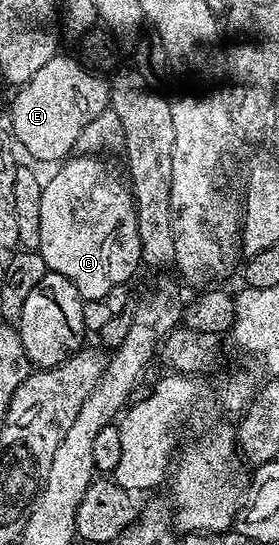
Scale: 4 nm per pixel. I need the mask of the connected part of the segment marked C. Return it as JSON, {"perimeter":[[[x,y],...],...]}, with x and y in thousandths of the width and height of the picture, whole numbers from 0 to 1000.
{"perimeter":[[[341,283],[258,284],[201,306],[211,310],[204,310],[183,325],[165,325],[154,339],[154,354],[147,356],[147,444],[140,446],[133,461],[154,468],[154,479],[168,483],[168,490],[179,497],[247,510],[247,517],[262,517],[262,525],[276,525],[283,541],[297,545],[301,552],[380,552],[391,532],[405,532],[405,525],[455,521],[459,516],[466,516],[466,506],[477,505],[495,492],[505,492],[509,479],[505,437],[495,435],[495,400],[473,347],[459,343],[452,336],[441,339],[437,334],[384,310],[384,301],[369,294],[380,292],[358,290]]]}

